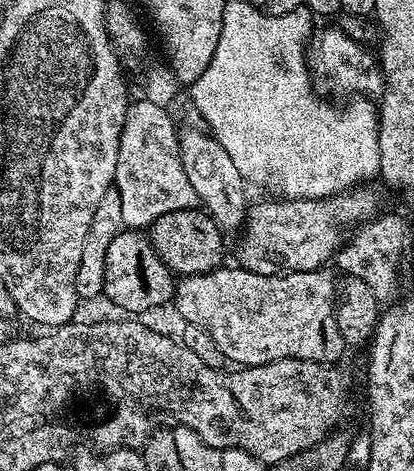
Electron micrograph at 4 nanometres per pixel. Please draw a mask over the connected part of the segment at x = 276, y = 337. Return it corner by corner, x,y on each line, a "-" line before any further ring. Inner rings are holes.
222,267
210,273
200,273
181,277
176,282
172,304
177,305
177,313
185,325
197,325
219,347
226,362
234,361
237,367
266,365
279,359
303,359
320,365
332,366
347,349
339,335
335,316
335,281
329,271
316,273
290,273
288,271
272,277
249,273
244,267
228,269

